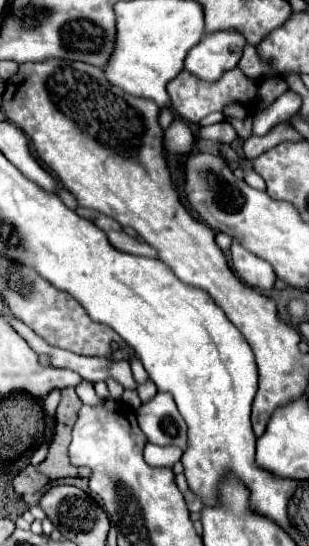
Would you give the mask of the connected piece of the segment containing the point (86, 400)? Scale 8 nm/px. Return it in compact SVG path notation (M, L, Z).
M83 381L75 387L75 391L84 404L96 406L100 403L100 399L95 393L93 384L90 382Z

